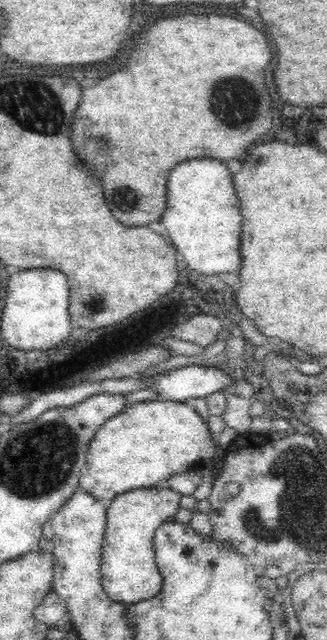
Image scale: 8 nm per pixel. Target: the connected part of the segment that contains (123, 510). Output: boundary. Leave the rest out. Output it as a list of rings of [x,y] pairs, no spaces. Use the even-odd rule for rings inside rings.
[[[166,486],[140,488],[116,495],[106,508],[106,530],[100,556],[101,586],[108,598],[126,606],[149,600],[163,588],[154,556],[155,530],[180,508],[181,494]]]

